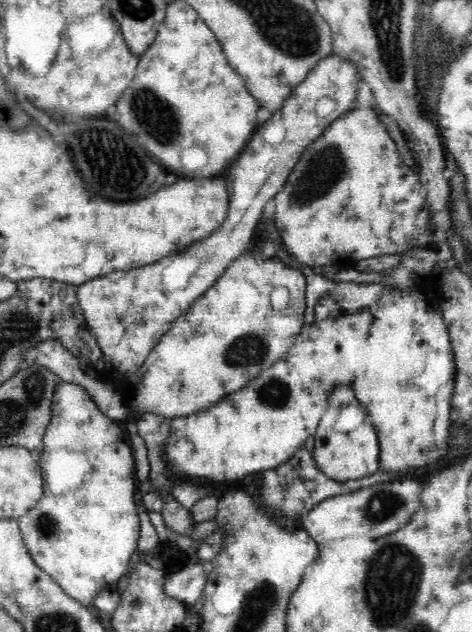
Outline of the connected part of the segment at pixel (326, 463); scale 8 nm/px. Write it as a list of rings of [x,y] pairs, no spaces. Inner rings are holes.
[[[342,386],[338,392],[332,390],[328,398],[328,404],[324,414],[320,420],[316,434],[314,460],[320,471],[322,471],[329,478],[334,478],[338,482],[344,480],[356,480],[374,474],[374,472],[381,470],[380,467],[380,450],[378,450],[379,442],[374,430],[374,424],[370,424],[370,420],[366,420],[366,424],[360,424],[358,428],[354,428],[351,432],[336,432],[334,424],[340,418],[340,410],[346,406],[358,406],[359,400],[356,398],[352,388]]]

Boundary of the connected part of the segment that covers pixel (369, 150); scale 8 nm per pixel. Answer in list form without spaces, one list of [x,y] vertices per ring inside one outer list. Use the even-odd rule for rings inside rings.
[[[353,109],[339,116],[333,123],[330,123],[325,128],[322,136],[318,137],[305,148],[293,171],[288,175],[286,184],[277,192],[277,195],[273,199],[276,203],[273,221],[280,233],[282,244],[286,252],[291,254],[292,257],[295,256],[302,266],[310,266],[313,269],[318,266],[347,268],[352,267],[356,261],[362,259],[366,260],[380,255],[404,253],[416,247],[432,247],[433,234],[432,232],[428,232],[430,209],[428,209],[428,205],[426,204],[424,186],[419,175],[401,161],[401,156],[395,142],[388,134],[386,127],[381,123],[379,115],[372,109]]]

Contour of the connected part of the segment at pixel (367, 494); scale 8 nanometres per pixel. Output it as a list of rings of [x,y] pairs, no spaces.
[[[404,478],[402,482],[386,482],[386,484],[374,484],[370,488],[362,488],[354,492],[333,496],[320,502],[305,517],[302,518],[302,526],[310,536],[318,542],[328,540],[340,540],[348,537],[388,536],[404,528],[414,512],[421,504],[424,482],[418,482],[412,478]]]

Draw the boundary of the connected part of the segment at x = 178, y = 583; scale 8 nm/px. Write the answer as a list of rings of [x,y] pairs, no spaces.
[[[188,562],[166,578],[165,592],[186,606],[192,606],[202,599],[210,570],[208,565]]]

